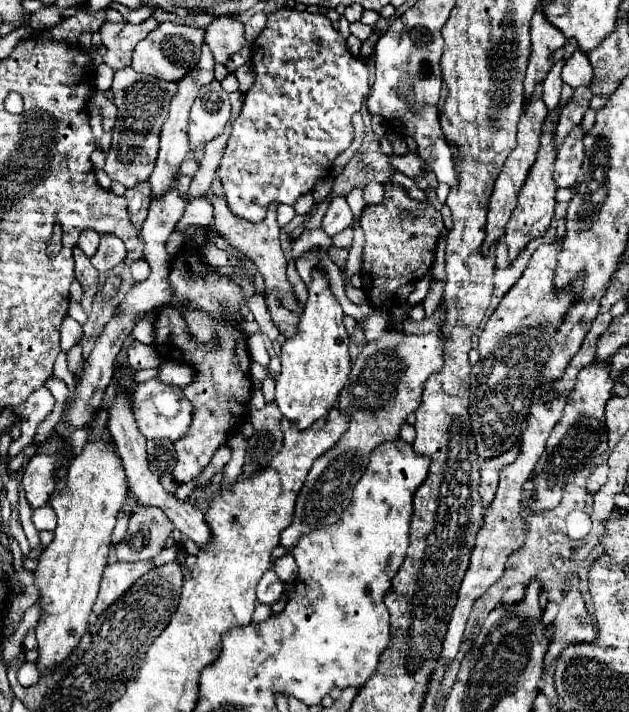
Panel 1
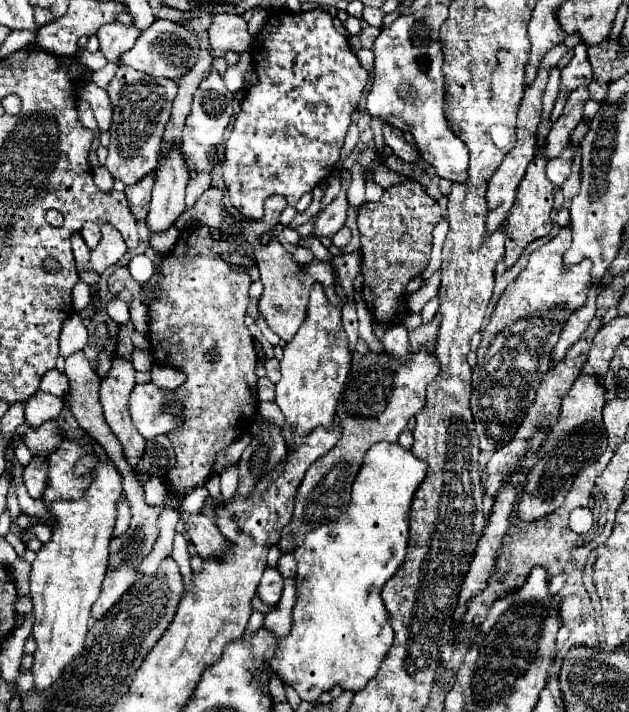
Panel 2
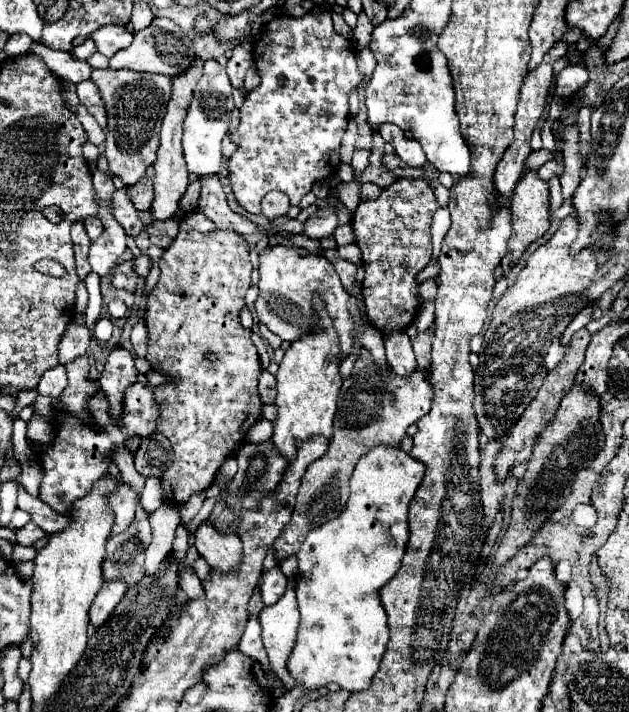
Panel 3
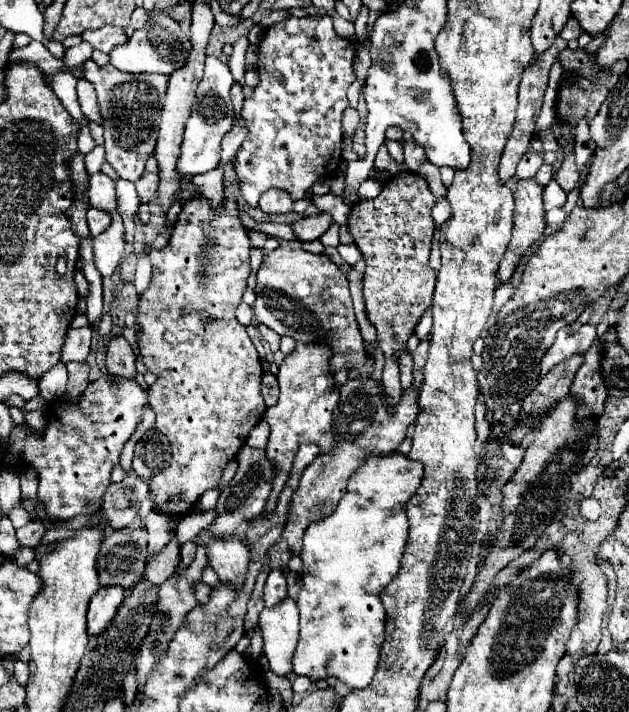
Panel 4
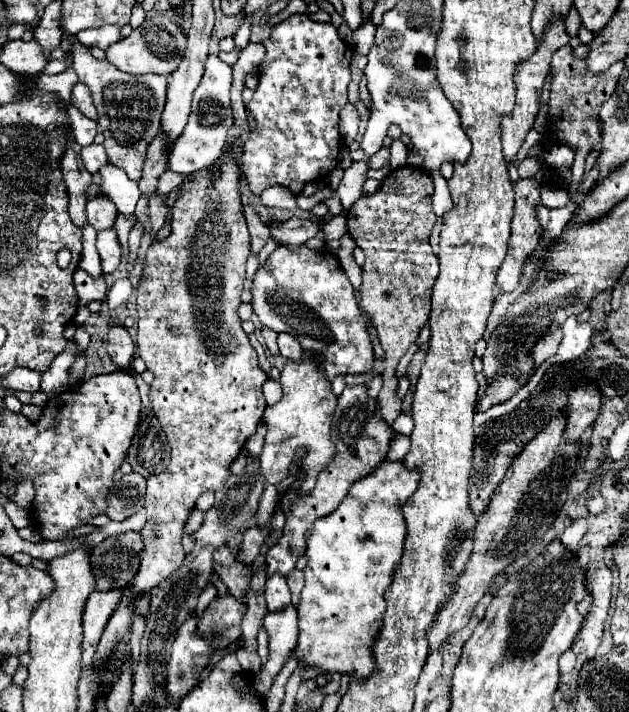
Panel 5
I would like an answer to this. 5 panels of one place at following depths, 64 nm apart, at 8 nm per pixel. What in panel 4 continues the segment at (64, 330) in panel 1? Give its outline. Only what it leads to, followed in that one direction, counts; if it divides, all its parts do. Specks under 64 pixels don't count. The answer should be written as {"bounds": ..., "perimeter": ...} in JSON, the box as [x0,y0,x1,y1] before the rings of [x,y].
{"bounds":[62,328,92,362],"perimeter":[[[70,328],[66,335],[66,342],[62,349],[64,362],[84,362],[90,352],[92,328]]]}

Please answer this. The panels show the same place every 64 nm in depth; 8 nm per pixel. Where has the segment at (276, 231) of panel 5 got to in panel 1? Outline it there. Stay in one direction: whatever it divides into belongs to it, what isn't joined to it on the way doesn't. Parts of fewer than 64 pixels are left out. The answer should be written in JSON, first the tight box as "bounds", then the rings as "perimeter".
{"bounds":[322,196,354,236],"perimeter":[[[338,196],[328,206],[328,212],[326,212],[324,220],[322,220],[322,230],[328,236],[334,236],[334,234],[350,228],[352,226],[352,220],[354,220],[354,216],[352,216],[352,212],[348,208],[346,198]]]}

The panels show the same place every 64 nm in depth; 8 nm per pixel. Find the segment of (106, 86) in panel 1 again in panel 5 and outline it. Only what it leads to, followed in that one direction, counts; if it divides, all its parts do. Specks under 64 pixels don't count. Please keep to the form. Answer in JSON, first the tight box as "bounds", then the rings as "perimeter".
{"bounds":[106,14,186,74],"perimeter":[[[150,14],[140,28],[136,28],[130,36],[112,44],[106,50],[106,60],[114,64],[118,70],[128,74],[172,74],[182,60],[186,50],[186,34],[184,30],[164,14]]]}

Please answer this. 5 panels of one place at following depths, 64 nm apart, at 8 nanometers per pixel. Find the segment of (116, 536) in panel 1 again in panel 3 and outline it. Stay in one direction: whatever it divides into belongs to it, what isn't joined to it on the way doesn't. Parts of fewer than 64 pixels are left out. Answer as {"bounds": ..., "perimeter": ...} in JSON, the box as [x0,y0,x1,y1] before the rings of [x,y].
{"bounds":[110,484,138,534],"perimeter":[[[120,484],[114,490],[114,494],[110,496],[110,506],[116,514],[116,522],[114,522],[114,528],[112,528],[114,534],[120,534],[130,526],[130,522],[134,520],[136,504],[138,504],[138,494],[130,486]]]}

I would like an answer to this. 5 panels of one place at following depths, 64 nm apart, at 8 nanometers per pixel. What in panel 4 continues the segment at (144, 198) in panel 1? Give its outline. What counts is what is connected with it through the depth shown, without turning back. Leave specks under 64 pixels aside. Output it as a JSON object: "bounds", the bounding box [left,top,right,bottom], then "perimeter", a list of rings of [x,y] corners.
{"bounds":[136,156,158,204],"perimeter":[[[150,156],[142,178],[136,182],[136,192],[140,202],[148,204],[156,196],[156,190],[158,190],[158,162],[154,156]]]}

